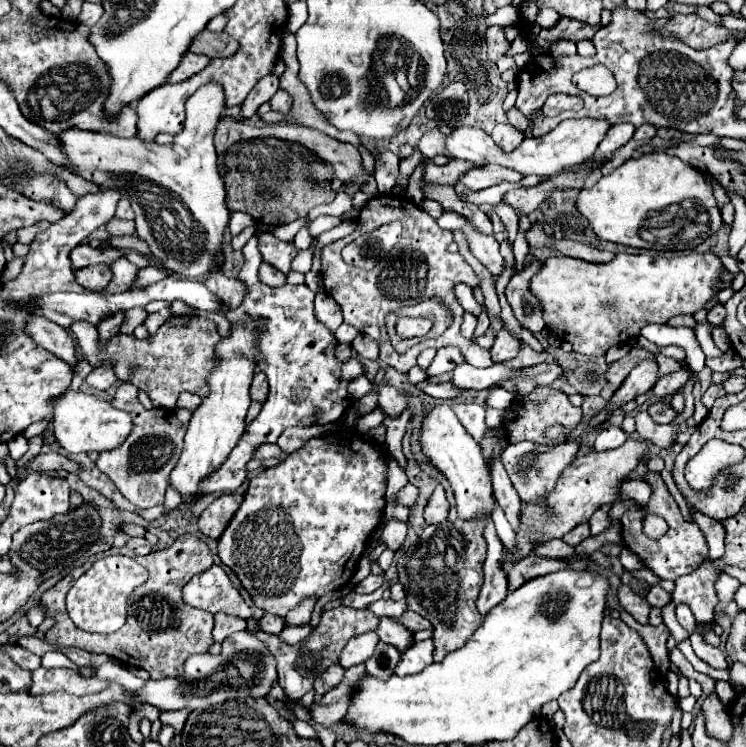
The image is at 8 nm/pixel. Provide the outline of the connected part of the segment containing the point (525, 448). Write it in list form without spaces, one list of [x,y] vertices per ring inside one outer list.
[[[568,439],[566,443],[562,445],[556,445],[552,449],[544,449],[540,445],[534,445],[534,443],[528,443],[528,441],[522,441],[522,443],[516,443],[516,445],[508,445],[502,453],[502,465],[514,485],[514,489],[518,491],[520,499],[524,503],[532,501],[532,503],[540,503],[544,505],[544,497],[554,489],[556,485],[556,479],[560,477],[562,469],[568,467],[572,463],[572,459],[576,457],[580,449],[580,443],[578,441],[572,441]]]

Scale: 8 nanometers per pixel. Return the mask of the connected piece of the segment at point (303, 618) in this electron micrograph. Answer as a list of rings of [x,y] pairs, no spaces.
[[[310,597],[308,601],[304,601],[298,609],[292,609],[292,613],[286,615],[286,621],[288,621],[288,627],[290,625],[300,625],[300,623],[308,623],[310,621],[310,615],[312,615],[312,609],[316,605],[316,599]]]

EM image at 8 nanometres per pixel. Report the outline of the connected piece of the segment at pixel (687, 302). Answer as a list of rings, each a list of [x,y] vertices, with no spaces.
[[[620,253],[604,265],[554,255],[542,261],[540,271],[530,281],[530,291],[540,301],[548,331],[556,333],[564,341],[570,341],[576,353],[606,355],[612,345],[636,339],[640,329],[648,323],[668,323],[674,315],[692,315],[694,311],[704,309],[704,305],[714,297],[714,285],[718,283],[722,269],[724,265],[714,253],[692,253],[672,259],[646,255],[626,257],[626,253]]]

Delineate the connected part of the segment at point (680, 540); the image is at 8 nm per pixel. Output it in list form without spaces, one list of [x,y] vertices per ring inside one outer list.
[[[646,473],[644,477],[646,483],[650,483],[652,487],[652,497],[646,505],[646,511],[648,513],[654,513],[654,515],[660,515],[666,519],[668,523],[668,531],[664,537],[660,537],[658,541],[654,539],[648,539],[642,531],[642,519],[644,519],[644,513],[642,511],[628,511],[624,517],[622,517],[622,541],[624,545],[636,553],[640,557],[640,561],[652,569],[660,579],[670,579],[670,581],[676,581],[678,577],[682,575],[688,575],[692,573],[702,561],[708,559],[708,545],[706,545],[706,537],[704,533],[700,531],[700,527],[692,521],[686,521],[682,517],[682,511],[678,507],[678,503],[674,501],[674,497],[670,495],[664,479],[658,475],[658,473]]]

